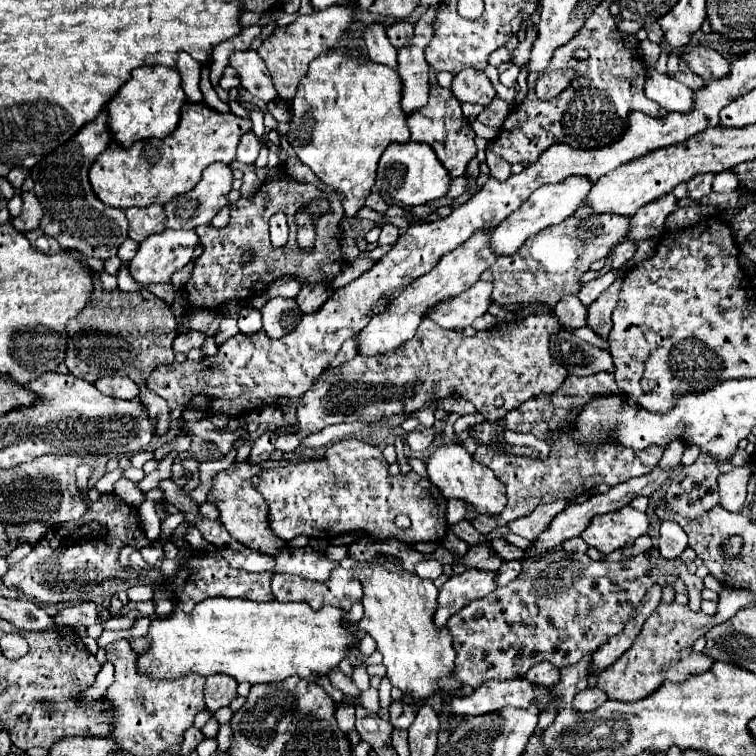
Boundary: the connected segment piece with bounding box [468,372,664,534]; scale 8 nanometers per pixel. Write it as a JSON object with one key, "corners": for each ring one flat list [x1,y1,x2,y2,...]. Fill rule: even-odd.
{"corners":[[598,372,592,376,572,376,570,374,556,392,538,394,526,400,520,408,510,410,502,420,492,420,492,422,484,420,482,424,468,428,470,438,478,440,478,448,474,452,478,456,474,458,478,458,478,462,482,462,484,466,490,466,498,474,498,480,506,486,506,492,508,492,508,504,500,514,480,514,478,518,472,520,474,528,480,534,488,534,496,526,504,526,512,520,528,516,538,504,554,502,558,498,576,500,578,494,586,492,582,472,604,472,604,484,614,486,628,478,648,474,654,466,658,466,664,454,662,446,648,446,644,450,624,448,616,442,600,442,600,444,588,446,588,444,580,444,572,436,574,422,578,414,582,412,582,408,596,396,608,396,614,392,622,394,610,372],[506,430,534,434,536,438,546,440,550,446,548,460,540,460,540,456,516,456,508,452,506,448,502,448]]}

